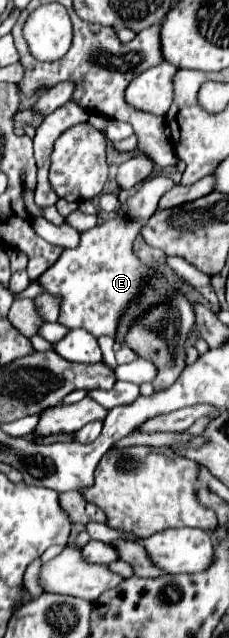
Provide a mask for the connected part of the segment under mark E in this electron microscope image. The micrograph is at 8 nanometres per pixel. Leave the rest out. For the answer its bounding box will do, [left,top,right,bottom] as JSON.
[38,211,158,337]

